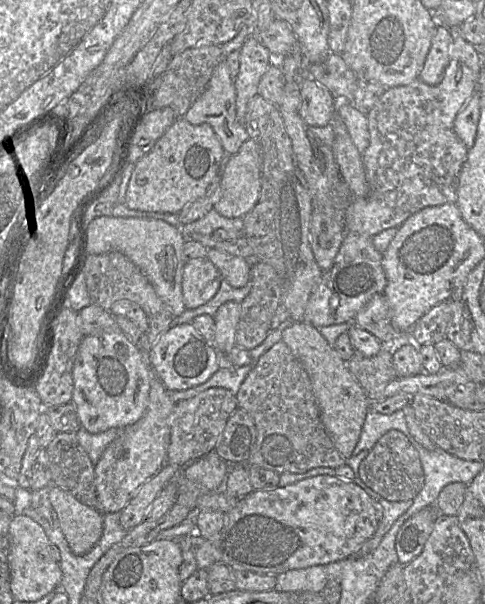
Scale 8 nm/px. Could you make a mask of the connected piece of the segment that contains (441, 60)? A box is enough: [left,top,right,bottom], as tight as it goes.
[418,23,450,86]

